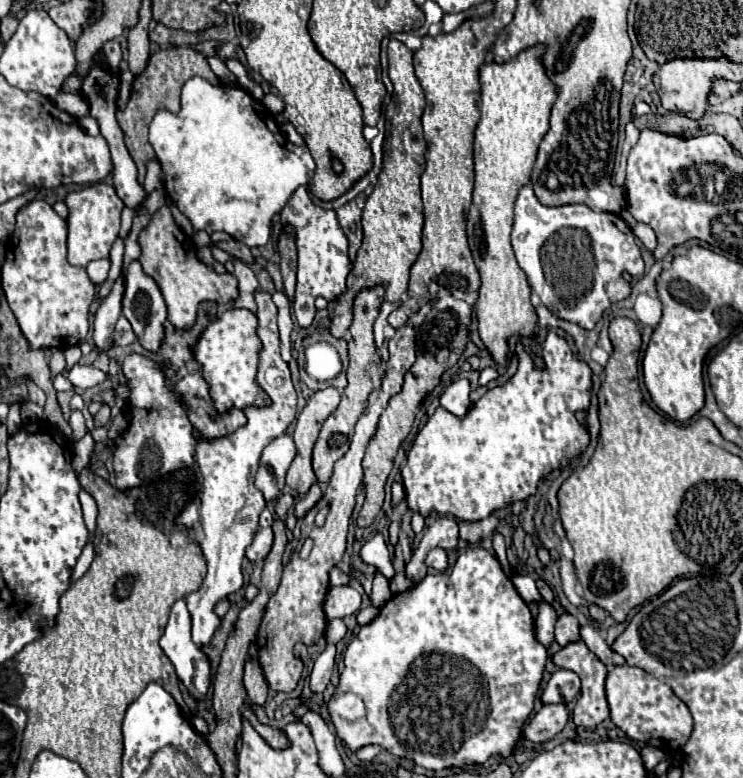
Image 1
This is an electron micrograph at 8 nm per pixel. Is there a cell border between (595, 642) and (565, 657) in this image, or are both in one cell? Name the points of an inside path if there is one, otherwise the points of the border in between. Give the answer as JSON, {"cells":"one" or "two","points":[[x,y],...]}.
{"cells":"two","points":[[580,638],[583,639],[583,641],[587,644],[587,647],[589,647],[589,649],[595,655],[597,655],[597,657],[609,669]]}

